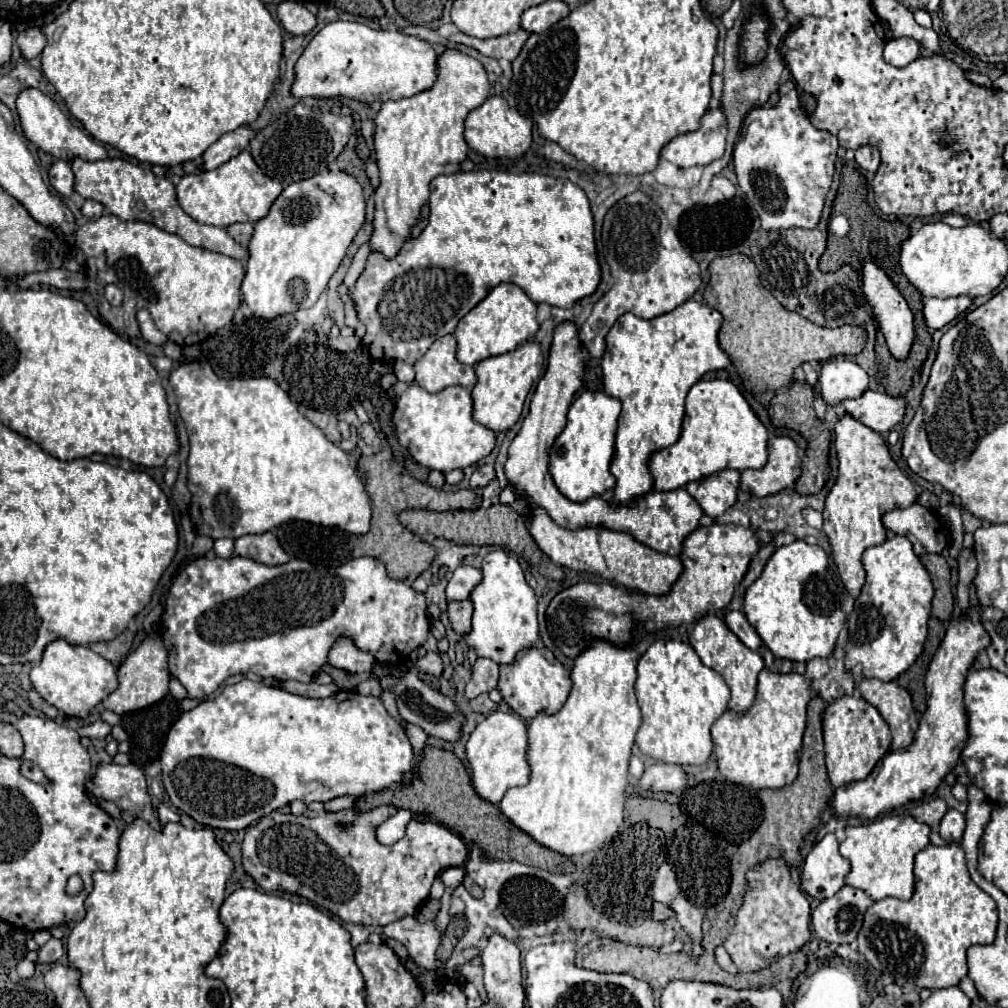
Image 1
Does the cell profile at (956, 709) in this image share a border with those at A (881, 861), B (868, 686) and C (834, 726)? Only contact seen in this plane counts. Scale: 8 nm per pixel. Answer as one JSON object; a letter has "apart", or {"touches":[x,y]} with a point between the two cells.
{"A":{"touches":[876,818]},"B":{"touches":[913,737]},"C":{"touches":[866,776]}}

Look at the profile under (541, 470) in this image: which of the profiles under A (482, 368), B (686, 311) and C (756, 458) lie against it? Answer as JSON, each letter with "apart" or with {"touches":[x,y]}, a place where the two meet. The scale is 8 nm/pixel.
{"A":{"touches":[540,376]},"B":{"touches":[633,500]},"C":{"touches":[668,490]}}

